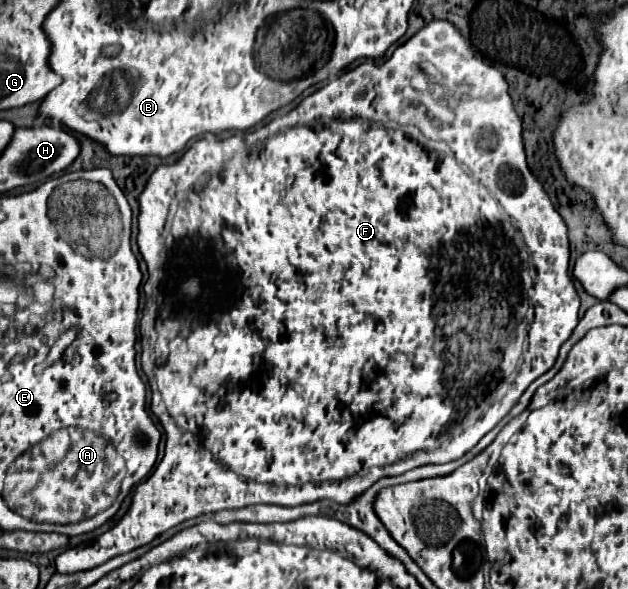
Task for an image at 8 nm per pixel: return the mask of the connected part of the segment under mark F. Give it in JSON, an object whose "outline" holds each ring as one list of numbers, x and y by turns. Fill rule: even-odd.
{"outline":[[439,19,439,21,427,23,419,33,415,33,409,41,405,41,401,47,397,47,391,57,387,57,383,61,365,61,359,67,343,73,335,81,327,83,323,89,319,89,313,95,305,97,293,111,289,111,285,115,277,115,269,123,265,123,265,125,261,125,257,129,251,129,251,131,245,131,245,133,235,133,235,135,231,135,227,139,219,139,215,135,195,139,189,145,189,149,185,151,185,155,179,157,173,165,159,165,153,171,153,175,149,177,143,193,139,195,139,235,137,235,137,245,139,245,141,257,145,259,147,271,149,271,149,279,143,285,145,305,143,305,143,317,139,321,141,349,143,349,143,353,141,353,141,367,143,367,147,377,149,375,155,377,155,379,148,379,148,382,152,391,153,413,157,415,157,419,163,425,165,435,167,435,165,455,157,463,157,467,149,475,149,479,145,483,137,485,135,495,133,495,133,503,127,509,127,513,121,517,121,521,113,529,109,529,103,535,99,535,97,541,93,541,85,549,83,549,83,545,77,545,73,549,63,551,55,559,57,573,75,573,75,571,93,569,93,567,97,567,97,565,101,565,101,563,117,557,117,555,123,555,127,551,133,551,133,549,137,549,141,545,151,543,157,535,165,533,167,529,183,523,187,519,199,517,203,513,215,513,215,511,221,511,221,509,237,509,237,507,247,507,247,505,255,505,255,503,271,503,271,505,295,507,295,505,303,505,303,503,315,503,319,499,331,499,335,503,343,503,345,505,345,503,351,503,353,499,357,499,363,491,367,491,371,487,371,483,375,483,375,481,379,481,383,477,401,475,405,471,411,471,415,467,429,465,429,463,447,463,447,461,459,459,469,449,473,449,479,443,479,439,483,435,487,435,517,405,519,397,523,395,523,391,527,389,527,385,531,381,535,381,539,375,543,375,545,371,549,371,553,367,561,343,569,339,569,335,573,333,573,329,577,327,577,321,579,321,579,317,577,317,577,313,579,313,579,295,575,291,573,279,569,277,569,235,567,235,567,225,561,219,561,215,555,211,555,207,551,205,551,199,545,193,541,181,531,173,531,169,527,165,527,155,525,155,525,145,523,145,523,121,521,121,521,117,517,115,517,111,513,107,513,101,511,101,509,91,507,91,507,81,505,81,501,71,491,67,483,57,479,57,473,51,473,47,461,35,461,31,453,23,449,23,447,19],[173,199,179,199,179,201,177,201,177,209,175,209,173,219,171,219,171,227,167,231,165,225,167,225,167,217,169,217],[457,397,465,397,467,399,465,411,461,411,461,401,459,403,455,401]]}

